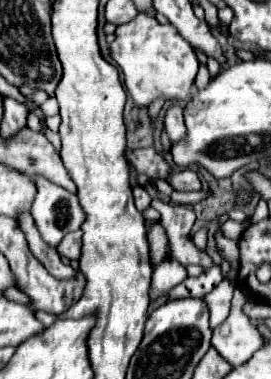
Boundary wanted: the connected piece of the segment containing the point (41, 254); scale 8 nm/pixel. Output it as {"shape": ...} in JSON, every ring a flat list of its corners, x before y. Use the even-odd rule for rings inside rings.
{"shape":[[30,214,26,218,18,218,18,224,20,228,24,230,26,238,28,238,28,246,32,250,32,254,46,266,46,270,54,276,54,278,74,278,76,276,76,270,68,264,64,264,60,260,60,254,48,246,46,242,42,242,36,226,34,226,34,220,30,218]]}

